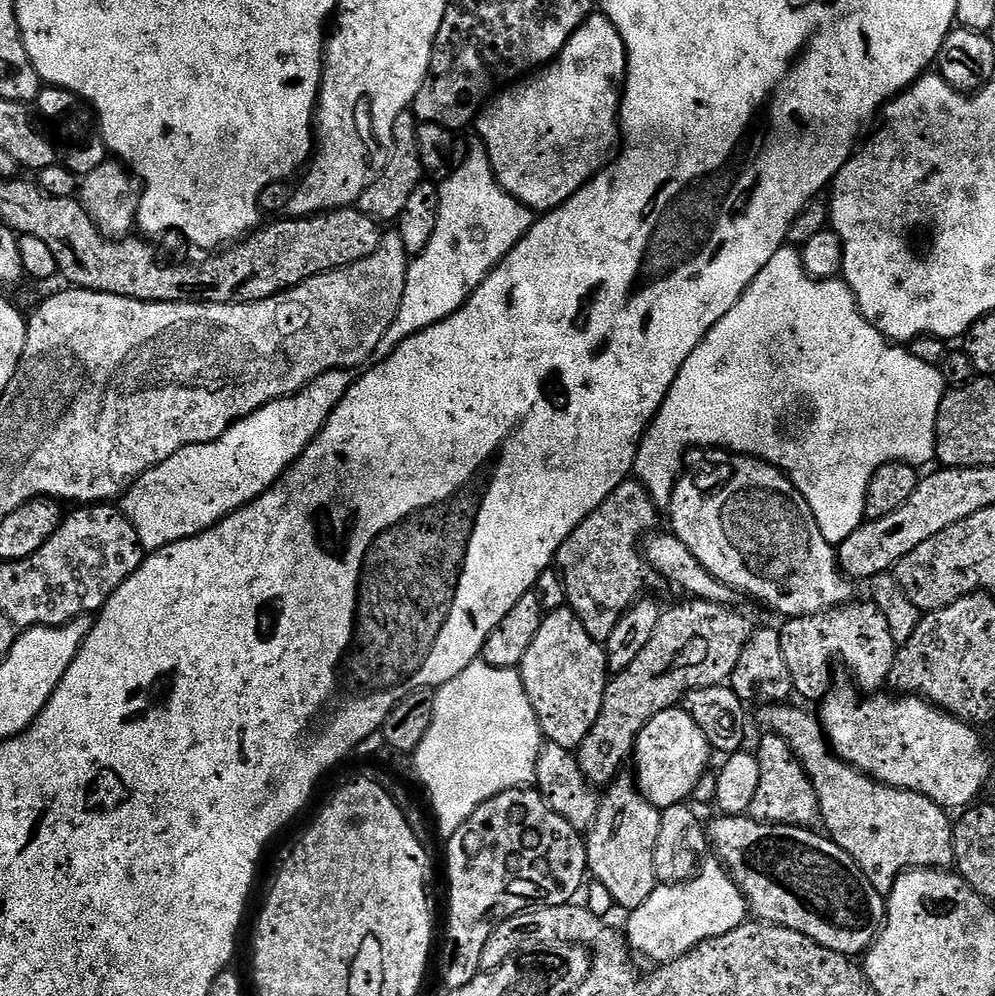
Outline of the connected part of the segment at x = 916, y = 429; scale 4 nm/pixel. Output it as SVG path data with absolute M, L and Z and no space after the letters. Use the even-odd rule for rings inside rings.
M785 246L778 250L778 254L774 254L774 258L770 258L770 262L766 262L766 266L762 266L762 270L758 270L758 278L750 282L742 298L738 298L738 302L730 306L728 313L723 318L718 318L710 334L706 334L706 338L698 342L694 354L690 354L690 358L686 358L686 362L682 365L682 370L678 370L678 378L674 378L674 386L670 386L658 414L652 419L643 440L640 441L640 448L636 452L634 476L651 494L652 501L657 506L668 506L672 503L676 477L680 474L688 449L722 448L729 452L738 452L741 456L754 456L757 460L764 460L775 468L779 468L788 477L788 481L806 498L814 514L814 522L818 522L818 530L822 530L822 538L826 538L826 542L834 546L839 546L842 542L846 542L846 538L850 538L850 534L854 534L854 530L858 530L858 526L865 521L866 490L870 486L870 478L876 471L890 462L921 466L920 464L933 463L936 460L936 419L938 406L942 402L945 391L944 376L939 367L926 366L926 362L918 362L918 358L914 358L914 354L907 347L897 346L893 341L887 340L877 328L870 326L870 322L866 322L850 286L844 279L815 280L813 276L806 274L802 266L800 248ZM803 396L805 402L812 407L804 432L780 432L780 423L791 418L792 411L799 406Z

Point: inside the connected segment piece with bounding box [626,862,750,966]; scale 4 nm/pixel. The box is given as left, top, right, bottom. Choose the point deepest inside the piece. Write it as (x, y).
(677, 918)

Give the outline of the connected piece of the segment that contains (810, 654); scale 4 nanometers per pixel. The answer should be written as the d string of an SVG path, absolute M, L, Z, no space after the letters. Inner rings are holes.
M853 602L851 604L844 604L841 608L831 608L825 612L819 612L813 616L794 616L783 621L784 625L779 625L778 631L782 638L782 655L786 657L786 666L790 666L790 678L792 679L792 687L795 695L798 697L805 696L808 700L813 702L819 702L824 699L824 695L827 694L830 685L833 683L834 677L832 677L832 660L841 660L850 671L853 672L855 683L859 685L865 693L876 694L881 691L880 688L883 684L889 683L892 671L894 670L894 658L896 657L897 644L894 642L894 637L890 634L890 626L886 623L886 617L882 615L882 610L878 610L878 606L871 602L865 602L865 604L859 604L859 602Z

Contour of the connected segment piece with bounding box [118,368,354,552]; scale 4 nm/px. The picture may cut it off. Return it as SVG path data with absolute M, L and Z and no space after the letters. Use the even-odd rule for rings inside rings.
M349 369L330 370L314 382L310 382L301 392L292 396L283 396L250 414L241 420L235 420L218 438L209 444L195 444L170 454L166 462L146 470L124 493L118 507L124 517L138 530L138 538L148 552L157 552L162 546L202 534L222 518L234 514L242 506L254 502L266 490L273 488L280 481L280 475L293 464L310 446L310 442L320 433L330 414L342 402L346 390L350 390L354 376Z

